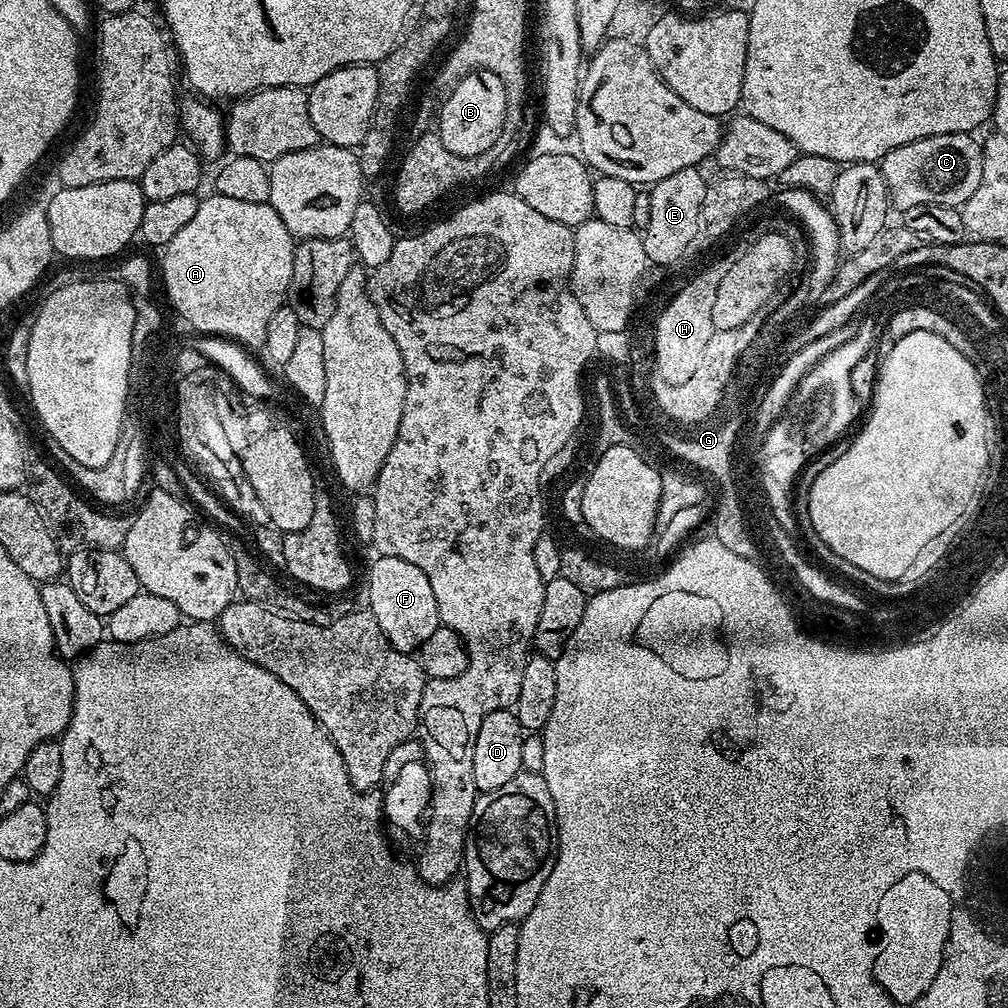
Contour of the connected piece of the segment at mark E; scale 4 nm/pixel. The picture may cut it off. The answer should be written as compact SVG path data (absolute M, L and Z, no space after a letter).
M699 167L678 170L678 174L670 174L670 178L662 178L657 184L651 185L650 222L642 232L649 265L675 265L677 253L684 249L688 240L701 233L702 217L705 215L704 199L709 181L704 180L700 171Z

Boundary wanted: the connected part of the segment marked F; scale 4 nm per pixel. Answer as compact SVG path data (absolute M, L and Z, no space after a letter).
M377 555L376 561L368 568L368 604L367 611L378 622L382 634L398 650L415 653L442 627L438 614L438 601L434 599L434 590L426 574L418 570L403 558Z

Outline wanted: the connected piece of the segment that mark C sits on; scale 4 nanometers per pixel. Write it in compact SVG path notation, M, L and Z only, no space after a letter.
M967 132L954 134L938 134L930 138L918 138L914 142L906 142L906 146L898 146L890 150L878 162L884 184L888 187L888 198L897 209L903 210L914 206L937 204L960 208L978 190L978 182L982 182L981 141Z

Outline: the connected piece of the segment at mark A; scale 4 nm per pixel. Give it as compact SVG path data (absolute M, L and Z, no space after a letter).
M211 194L212 196L204 196L201 199L198 211L194 213L194 218L190 218L190 222L186 222L186 226L182 226L182 230L178 230L178 234L174 234L174 238L170 238L170 242L165 244L162 252L168 257L167 278L168 287L172 291L173 300L179 305L180 311L188 316L190 323L198 324L200 328L220 329L220 334L224 332L235 333L235 341L239 342L248 350L263 349L264 339L266 338L266 322L270 318L270 314L274 314L274 310L278 310L289 299L290 289L292 286L292 275L294 274L294 254L296 253L296 244L294 238L290 234L290 230L286 230L286 222L282 222L282 218L278 218L276 211L272 209L271 204L259 204L258 202L241 202L238 198L226 198L219 194Z

